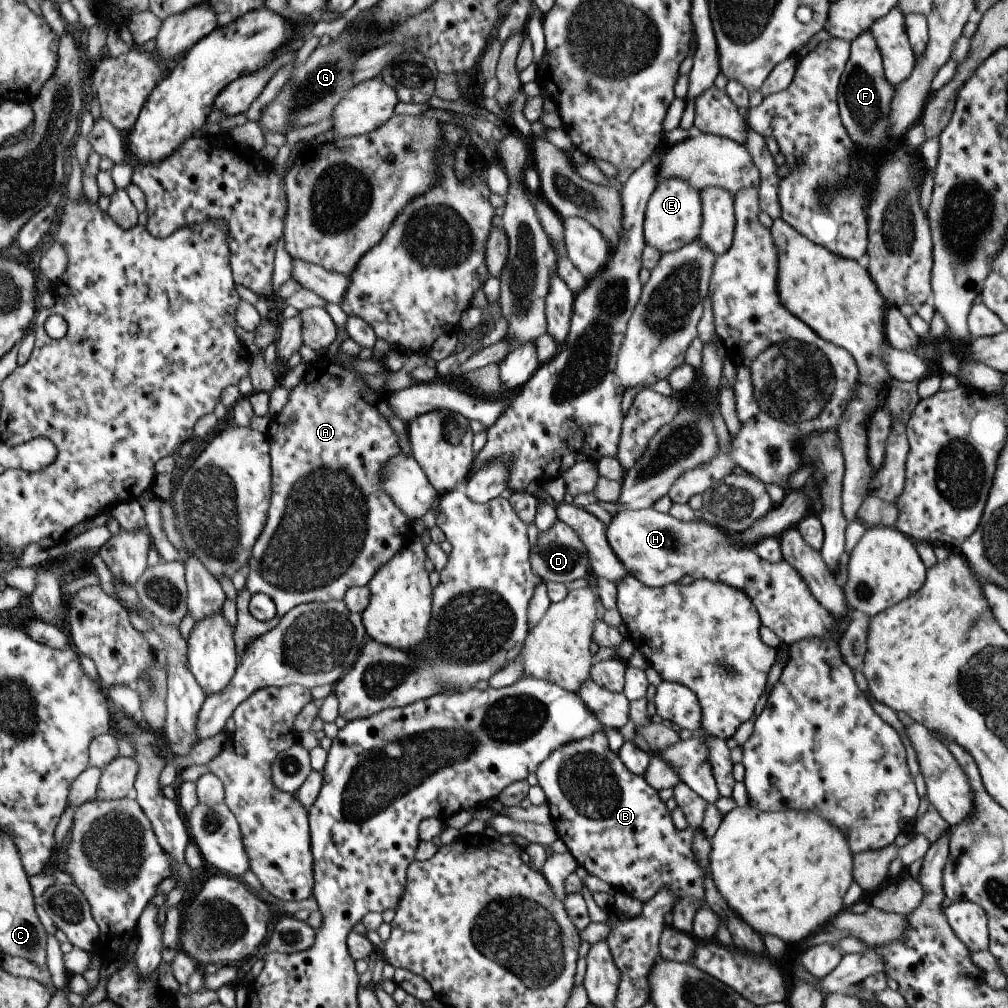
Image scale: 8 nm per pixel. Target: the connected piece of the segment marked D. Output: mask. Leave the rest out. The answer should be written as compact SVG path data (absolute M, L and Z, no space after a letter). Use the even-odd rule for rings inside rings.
M553 521L547 530L539 531L536 544L528 548L528 563L535 576L543 583L546 582L573 582L579 578L587 578L589 573L588 558L579 537L564 522Z

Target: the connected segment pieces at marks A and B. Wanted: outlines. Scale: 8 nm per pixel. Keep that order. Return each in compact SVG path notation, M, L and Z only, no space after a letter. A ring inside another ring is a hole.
M328 350L326 356L315 358L307 364L305 375L296 387L293 387L288 396L287 403L281 411L270 419L266 428L266 440L268 442L268 455L270 456L270 485L271 494L266 514L266 522L263 525L260 535L253 543L250 559L248 560L245 585L242 590L236 592L236 622L232 628L232 639L234 642L234 651L236 652L236 666L239 664L240 656L244 653L247 645L254 639L259 638L263 633L274 628L278 620L291 607L300 605L301 603L310 603L313 601L338 601L342 600L344 592L350 586L362 587L369 582L374 572L386 563L401 547L404 547L407 542L413 538L408 518L391 502L390 496L380 487L380 482L377 476L378 468L386 463L390 456L393 456L400 450L397 445L397 440L389 428L389 425L382 416L376 411L375 404L369 405L363 402L361 398L361 390L368 388L360 380L360 376L352 369L343 367L337 360L334 360ZM256 592L267 594L272 600L276 613L275 616L268 621L257 621L249 611L247 611L247 603L249 598Z
M594 732L588 737L572 740L567 744L562 744L551 751L545 760L535 769L535 776L537 784L541 787L543 794L546 798L546 805L549 809L550 823L555 829L557 838L565 844L567 852L575 859L577 866L583 867L589 875L598 878L600 881L608 882L613 888L614 892L623 892L629 896L636 898L642 904L646 903L660 888L666 888L670 890L676 896L674 900L671 914L672 923L671 927L679 932L685 933L691 936L692 934L692 920L695 912L703 909L704 906L704 872L700 869L700 866L696 863L694 852L692 851L692 838L694 835L694 829L687 826L681 830L678 830L671 823L670 812L665 807L665 803L659 799L657 791L651 788L641 775L631 774L620 761L618 753L613 753L607 745L607 738L604 735L605 732Z

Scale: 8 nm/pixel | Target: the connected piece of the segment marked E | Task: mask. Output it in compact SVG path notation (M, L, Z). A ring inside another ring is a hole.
M679 179L662 180L655 185L646 202L642 224L645 244L656 248L661 255L677 250L698 236L701 221L698 190Z

